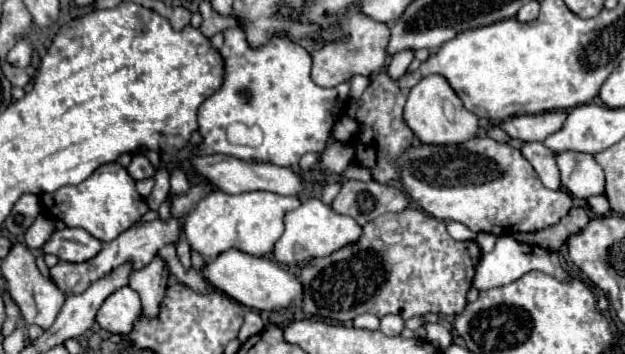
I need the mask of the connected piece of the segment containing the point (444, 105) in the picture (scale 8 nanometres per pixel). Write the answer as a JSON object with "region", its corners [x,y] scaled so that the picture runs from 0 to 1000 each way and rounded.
{"region":[[[683,212],[658,251],[645,331],[674,404],[696,404],[696,410],[744,404],[747,393],[760,387],[766,359],[763,325],[744,308],[734,268],[725,257],[725,246],[718,246],[718,229],[709,212]]]}

